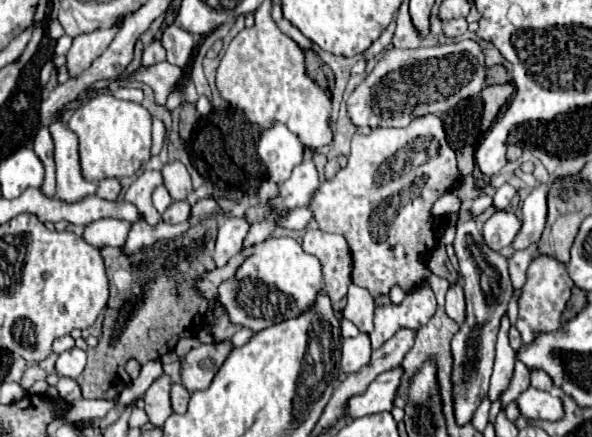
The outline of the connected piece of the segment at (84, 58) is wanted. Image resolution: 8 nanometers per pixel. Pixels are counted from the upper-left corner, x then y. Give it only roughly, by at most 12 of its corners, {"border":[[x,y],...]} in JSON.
{"border":[[118,33],[78,35],[66,55],[70,77],[98,59]]}

